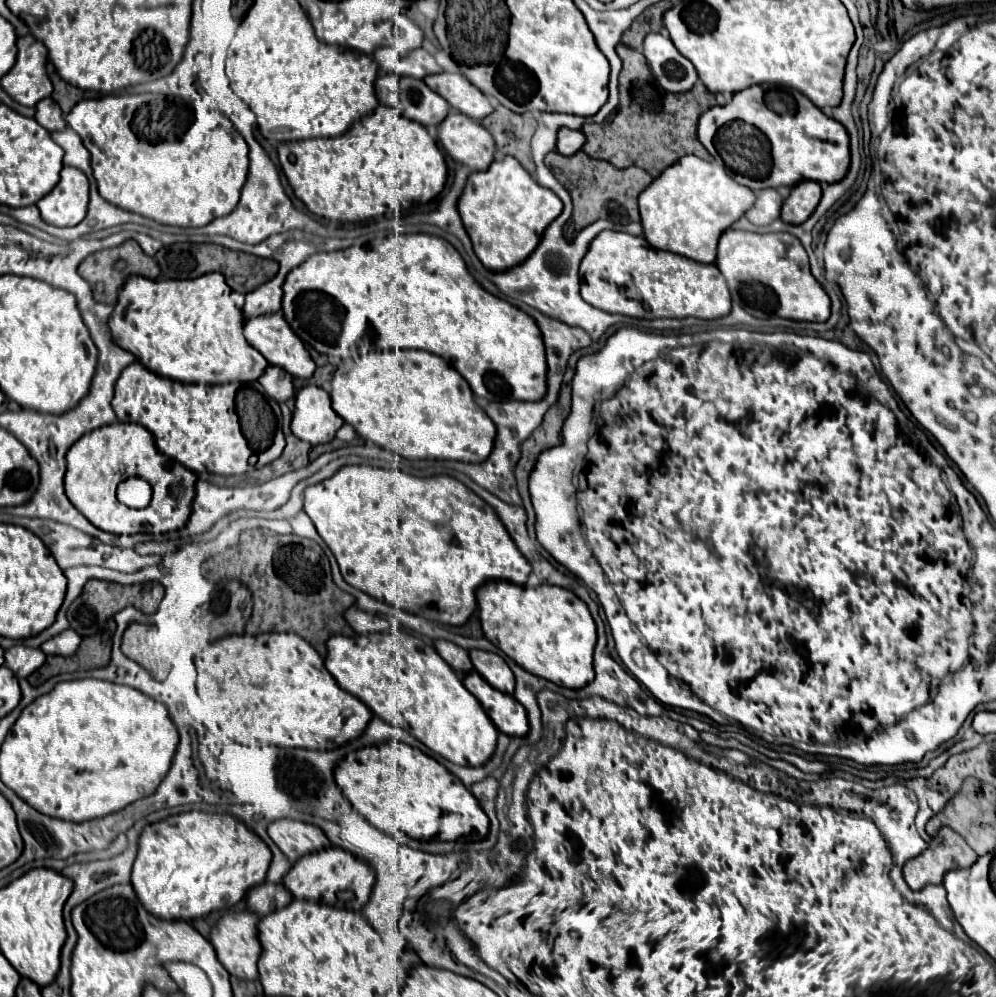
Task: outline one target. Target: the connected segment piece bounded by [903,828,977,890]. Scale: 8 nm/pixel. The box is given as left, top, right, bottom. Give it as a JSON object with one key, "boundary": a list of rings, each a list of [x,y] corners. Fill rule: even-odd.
{"boundary":[[[941,828],[933,836],[929,848],[907,860],[903,866],[905,882],[911,890],[919,890],[927,884],[941,884],[943,874],[955,868],[967,868],[977,860],[975,850],[951,828]]]}

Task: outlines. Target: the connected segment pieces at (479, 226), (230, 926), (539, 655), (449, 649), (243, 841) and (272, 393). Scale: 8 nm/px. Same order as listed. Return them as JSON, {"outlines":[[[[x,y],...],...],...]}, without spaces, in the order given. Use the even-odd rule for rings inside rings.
{"outlines":[[[[505,156],[503,160],[493,160],[487,170],[469,174],[463,194],[459,196],[457,210],[459,210],[463,226],[473,242],[473,250],[475,250],[477,258],[481,260],[481,264],[487,270],[501,272],[501,270],[507,270],[507,268],[523,262],[537,248],[543,230],[561,214],[563,202],[551,190],[539,186],[531,178],[531,174],[513,156]]],[[[249,910],[229,912],[213,926],[211,936],[209,936],[219,962],[225,966],[225,970],[231,976],[237,976],[241,980],[255,980],[257,978],[257,958],[261,954],[261,944],[257,938],[257,922],[259,922],[259,916]]],[[[495,580],[477,590],[477,604],[485,638],[527,672],[573,690],[593,680],[595,622],[587,604],[571,590],[549,584],[519,586]]],[[[435,640],[433,646],[435,646],[435,650],[439,652],[439,656],[441,656],[453,670],[457,670],[459,674],[467,674],[467,672],[473,670],[473,664],[471,664],[471,660],[469,660],[467,650],[459,648],[457,644],[447,642],[447,640]]],[[[201,810],[169,816],[161,822],[147,824],[139,838],[139,852],[133,862],[131,884],[139,902],[153,916],[165,920],[191,920],[205,916],[211,910],[221,910],[237,904],[249,888],[265,882],[265,874],[271,862],[269,846],[241,820],[231,814],[211,814]]],[[[269,364],[259,378],[259,384],[263,387],[264,395],[276,402],[287,402],[295,396],[291,376],[279,366]]]]}

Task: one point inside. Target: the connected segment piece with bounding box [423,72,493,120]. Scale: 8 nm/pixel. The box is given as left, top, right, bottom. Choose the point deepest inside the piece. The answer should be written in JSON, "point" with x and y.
{"point":[455,88]}

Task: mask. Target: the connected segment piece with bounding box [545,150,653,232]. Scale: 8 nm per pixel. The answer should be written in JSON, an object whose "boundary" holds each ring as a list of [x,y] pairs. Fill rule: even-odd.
{"boundary":[[[549,152],[545,156],[545,166],[555,172],[555,178],[569,190],[573,198],[573,213],[571,221],[576,231],[593,224],[599,218],[611,220],[613,224],[631,224],[639,222],[637,198],[651,184],[651,176],[641,168],[619,170],[613,164],[603,160],[593,160],[585,152],[575,152],[573,156],[561,156],[559,152]]]}

